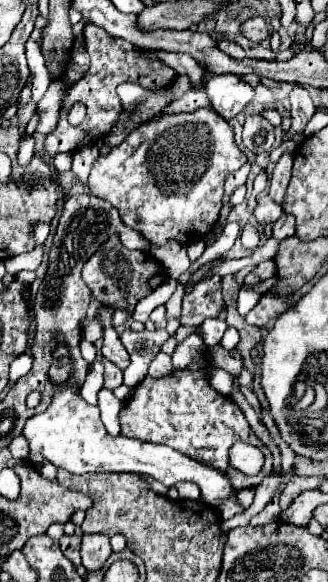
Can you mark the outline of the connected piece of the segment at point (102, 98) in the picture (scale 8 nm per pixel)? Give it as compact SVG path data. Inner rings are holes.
M94 24L84 26L84 48L86 48L86 54L90 56L90 68L80 80L76 80L66 90L66 98L60 108L58 124L44 138L44 152L50 158L54 158L58 152L74 154L76 150L80 150L84 146L94 146L96 142L100 142L108 136L108 132L112 130L114 124L118 124L118 118L122 114L122 102L116 94L118 84L136 82L144 90L150 90L150 92L170 92L174 86L174 78L176 78L174 68L166 66L160 60L154 60L152 58L154 54L150 54L144 48L136 48L122 38L112 38L110 34L106 34L106 30L98 30L98 26L94 26ZM76 102L86 104L88 114L80 126L70 126L66 120L64 104L76 104Z

